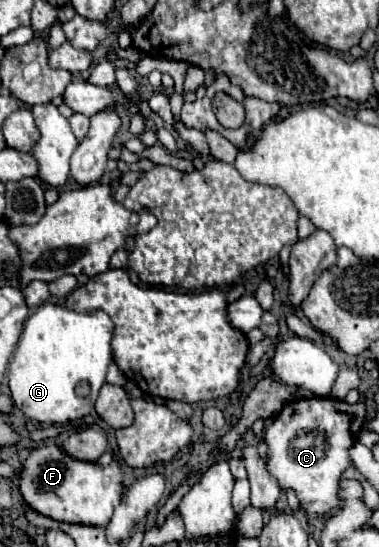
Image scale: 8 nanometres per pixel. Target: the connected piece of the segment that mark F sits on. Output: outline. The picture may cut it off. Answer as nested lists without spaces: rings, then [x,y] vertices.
[[[48,442],[46,446],[36,448],[26,464],[24,464],[24,472],[20,476],[20,492],[24,496],[24,502],[34,508],[38,514],[42,516],[50,516],[52,520],[66,520],[68,524],[94,524],[94,526],[106,526],[114,508],[120,504],[122,500],[122,472],[120,472],[120,464],[112,462],[104,468],[98,468],[94,462],[80,462],[80,460],[72,460],[70,456],[66,456],[60,448],[60,444],[56,442]]]

